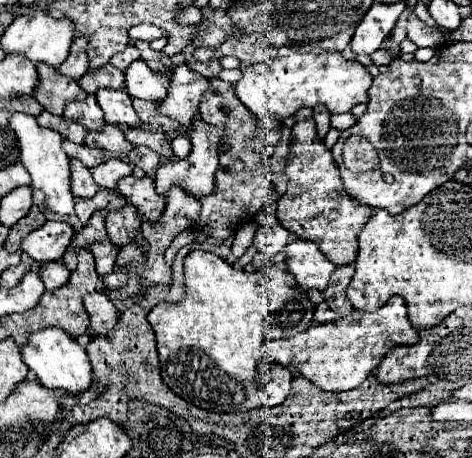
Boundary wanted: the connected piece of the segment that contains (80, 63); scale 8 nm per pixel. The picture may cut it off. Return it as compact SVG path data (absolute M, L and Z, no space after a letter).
M78 37L74 39L72 47L70 47L70 55L68 59L62 63L62 67L58 67L60 75L72 77L72 79L80 79L86 71L88 71L88 63L86 63L86 37Z

